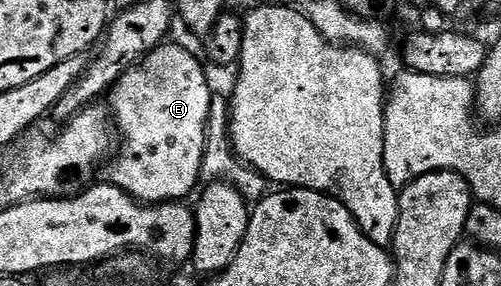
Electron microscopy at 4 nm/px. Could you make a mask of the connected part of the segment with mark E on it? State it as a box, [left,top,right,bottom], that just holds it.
[104,43,214,204]

